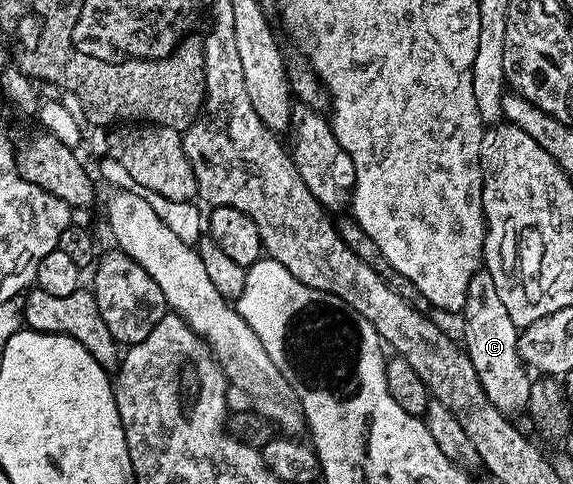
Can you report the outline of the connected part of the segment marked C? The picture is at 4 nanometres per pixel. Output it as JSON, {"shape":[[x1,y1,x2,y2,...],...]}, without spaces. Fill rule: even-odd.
{"shape":[[485,270,477,271,469,278,469,290,465,290,465,306,461,313,463,319,463,344,467,356,479,376,479,382,487,398,499,411,506,414,526,409,529,400,532,377,518,353,519,325,509,318,501,298,497,295,497,286]]}

